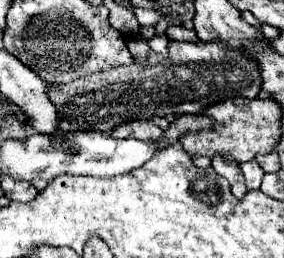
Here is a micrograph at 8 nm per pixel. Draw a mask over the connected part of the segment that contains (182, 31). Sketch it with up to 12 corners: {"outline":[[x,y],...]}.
{"outline":[[182,25],[170,26],[165,36],[170,40],[199,42],[195,30]]}

